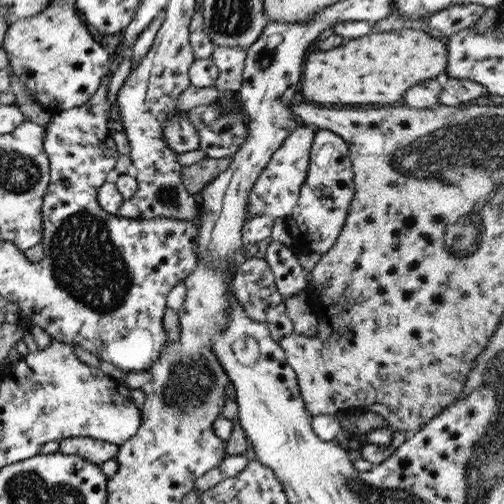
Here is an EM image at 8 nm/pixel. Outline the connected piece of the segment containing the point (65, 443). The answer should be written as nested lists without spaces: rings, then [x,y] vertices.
[[[75,437],[59,439],[57,450],[61,453],[83,457],[89,462],[101,465],[105,460],[115,458],[118,446],[89,437]]]

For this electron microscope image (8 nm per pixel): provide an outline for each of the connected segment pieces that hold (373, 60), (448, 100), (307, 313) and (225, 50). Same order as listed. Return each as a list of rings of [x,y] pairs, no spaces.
[[[397,27],[389,32],[346,40],[337,48],[309,54],[301,77],[304,99],[319,104],[393,104],[407,88],[431,80],[446,70],[445,40],[431,38],[419,30]]]
[[[449,77],[440,87],[437,102],[448,107],[457,107],[468,104],[469,100],[486,94],[488,92],[485,87],[477,83],[477,81]]]
[[[304,288],[299,293],[284,298],[286,315],[291,319],[292,331],[301,336],[317,333],[317,316],[311,311],[309,292]]]
[[[214,46],[210,59],[218,69],[219,75],[211,84],[220,93],[225,90],[241,91],[244,88],[242,71],[245,49],[229,46]]]

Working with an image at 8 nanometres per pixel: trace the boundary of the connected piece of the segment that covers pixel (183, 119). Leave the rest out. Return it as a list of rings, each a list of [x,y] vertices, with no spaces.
[[[175,111],[169,121],[161,125],[161,135],[165,147],[173,152],[189,152],[198,148],[198,132],[191,127],[185,111]]]

